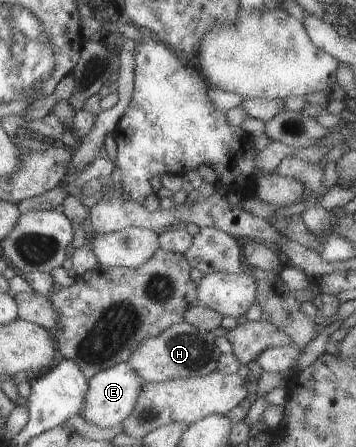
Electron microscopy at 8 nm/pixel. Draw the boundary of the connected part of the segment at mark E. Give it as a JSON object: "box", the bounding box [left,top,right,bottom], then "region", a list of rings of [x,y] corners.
{"box":[78,362,143,428],"region":[[[126,362],[102,369],[87,380],[83,407],[78,415],[100,428],[120,424],[124,418],[130,416],[142,383],[143,380]]]}

